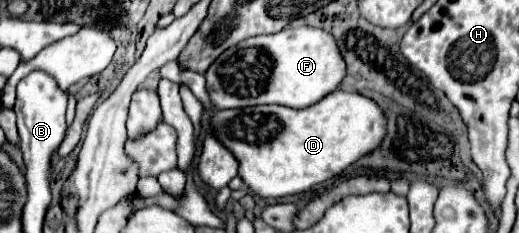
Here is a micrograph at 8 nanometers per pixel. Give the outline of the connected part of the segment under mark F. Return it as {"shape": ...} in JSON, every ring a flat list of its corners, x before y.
{"shape":[[288,27,274,35,256,35,246,41,240,41,232,49,224,51,216,63,206,71,206,85,216,109,242,109,252,105,278,103,286,107,310,107,324,99,328,93,336,91,346,77,346,61,338,49,338,43,332,33,318,27]]}

